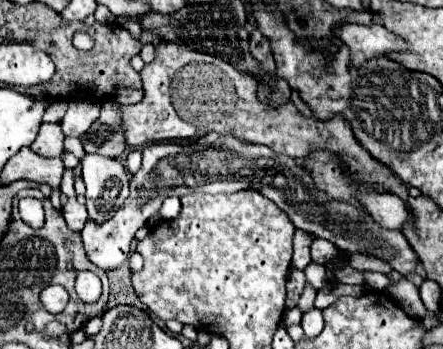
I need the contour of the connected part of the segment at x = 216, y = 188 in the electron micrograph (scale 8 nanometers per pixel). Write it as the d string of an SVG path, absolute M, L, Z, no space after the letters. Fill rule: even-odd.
M207 135L193 143L155 143L145 147L143 165L133 175L129 187L131 193L115 217L103 223L89 219L81 231L89 261L103 271L117 269L129 257L135 231L147 225L149 217L161 209L165 197L183 197L187 193L235 193L241 189L257 189L267 199L277 203L291 217L297 229L303 229L313 237L323 237L341 251L379 257L401 275L409 275L417 263L417 255L401 231L381 229L369 213L363 215L363 211L355 211L355 207L347 207L347 203L331 203L325 195L319 195L311 183L311 177L299 167L297 159L275 155L267 147L239 143L231 137Z

